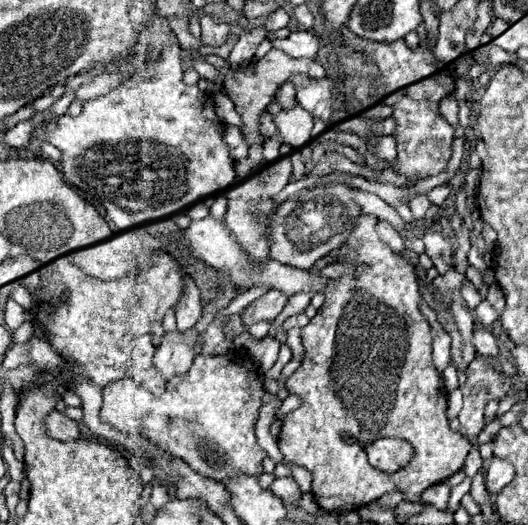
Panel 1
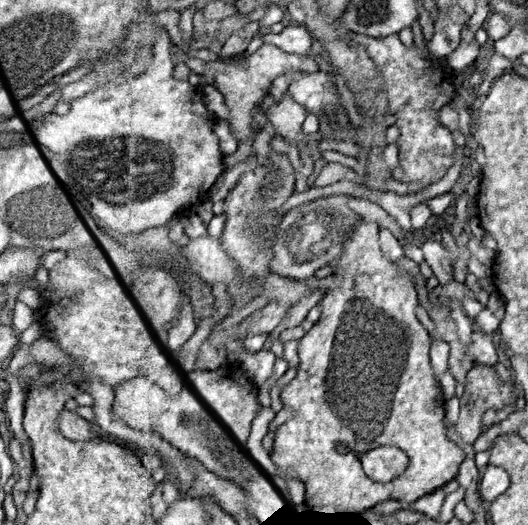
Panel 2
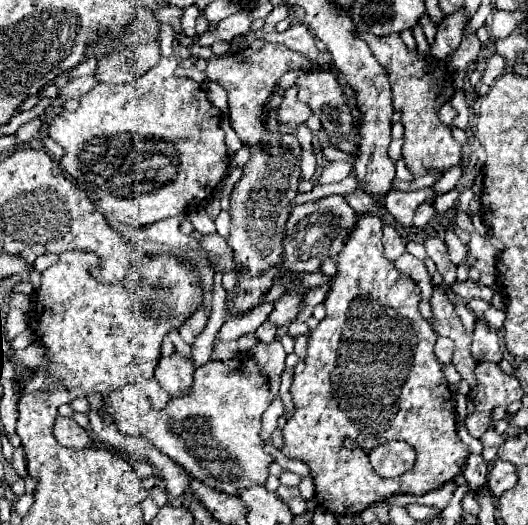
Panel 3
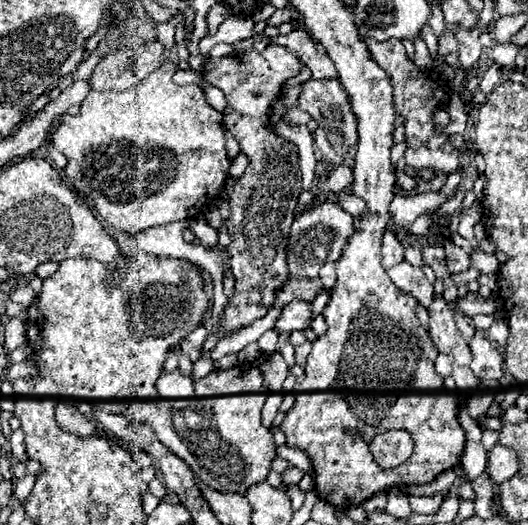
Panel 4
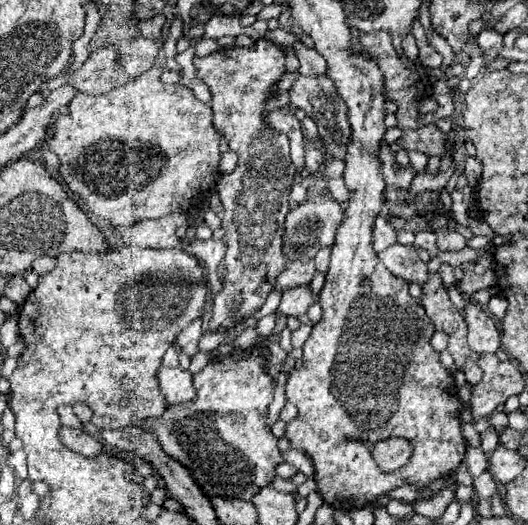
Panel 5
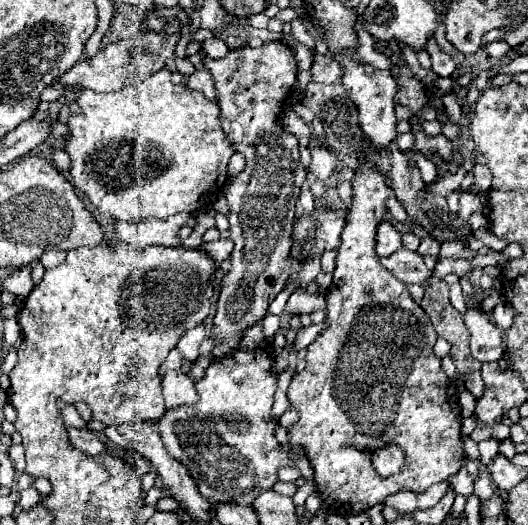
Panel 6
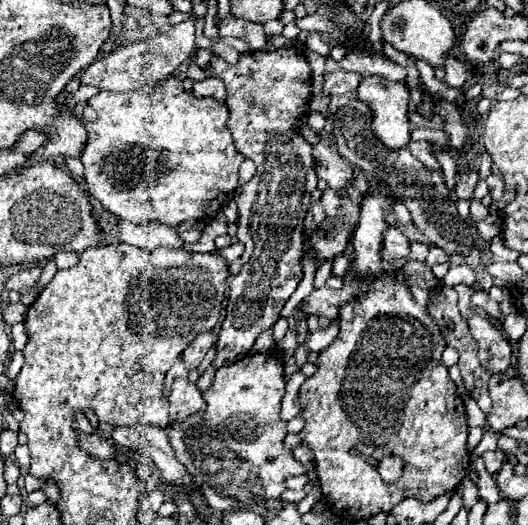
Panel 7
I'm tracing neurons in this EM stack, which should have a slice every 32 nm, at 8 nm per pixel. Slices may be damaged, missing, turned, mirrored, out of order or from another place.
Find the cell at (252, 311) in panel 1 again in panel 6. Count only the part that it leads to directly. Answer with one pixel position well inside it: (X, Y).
(303, 302)

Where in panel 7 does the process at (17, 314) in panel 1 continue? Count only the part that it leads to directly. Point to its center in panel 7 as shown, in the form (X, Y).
(19, 334)

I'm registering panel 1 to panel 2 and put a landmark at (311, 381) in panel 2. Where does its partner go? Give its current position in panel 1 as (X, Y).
(316, 370)

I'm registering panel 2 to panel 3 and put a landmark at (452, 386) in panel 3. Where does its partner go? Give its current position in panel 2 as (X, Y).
(446, 390)

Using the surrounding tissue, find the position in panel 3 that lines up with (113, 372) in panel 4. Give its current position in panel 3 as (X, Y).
(113, 360)

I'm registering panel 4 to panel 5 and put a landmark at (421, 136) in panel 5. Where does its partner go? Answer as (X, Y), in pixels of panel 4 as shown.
(430, 149)

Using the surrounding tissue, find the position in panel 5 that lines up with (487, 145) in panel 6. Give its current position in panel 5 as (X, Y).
(478, 136)

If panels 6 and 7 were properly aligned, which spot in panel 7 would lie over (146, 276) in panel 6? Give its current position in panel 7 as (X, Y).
(155, 279)

